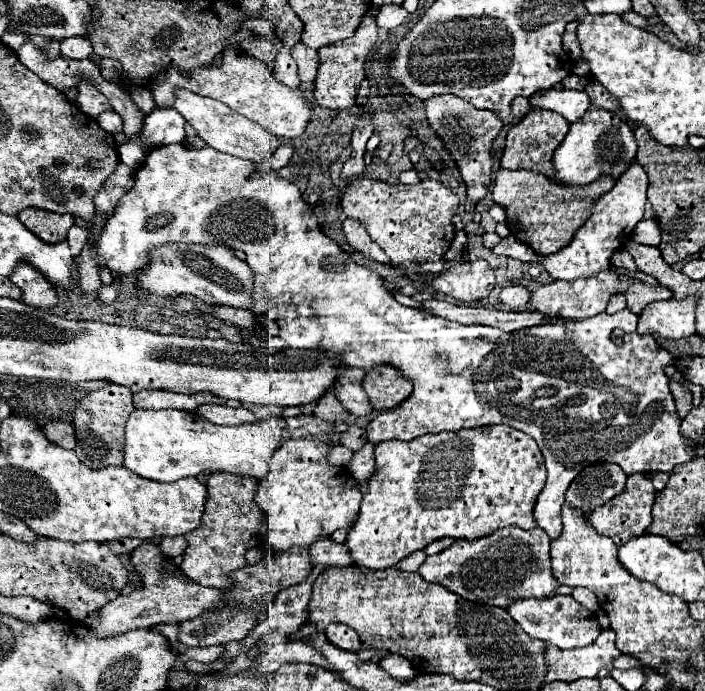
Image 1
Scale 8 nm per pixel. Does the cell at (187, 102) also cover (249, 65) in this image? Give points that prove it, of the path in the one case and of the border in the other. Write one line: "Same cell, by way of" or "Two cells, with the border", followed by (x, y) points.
Two cells, with the border (173, 107), (177, 91), (190, 91), (200, 96), (210, 97), (223, 102), (242, 116), (247, 116), (250, 120), (261, 124), (280, 140)

